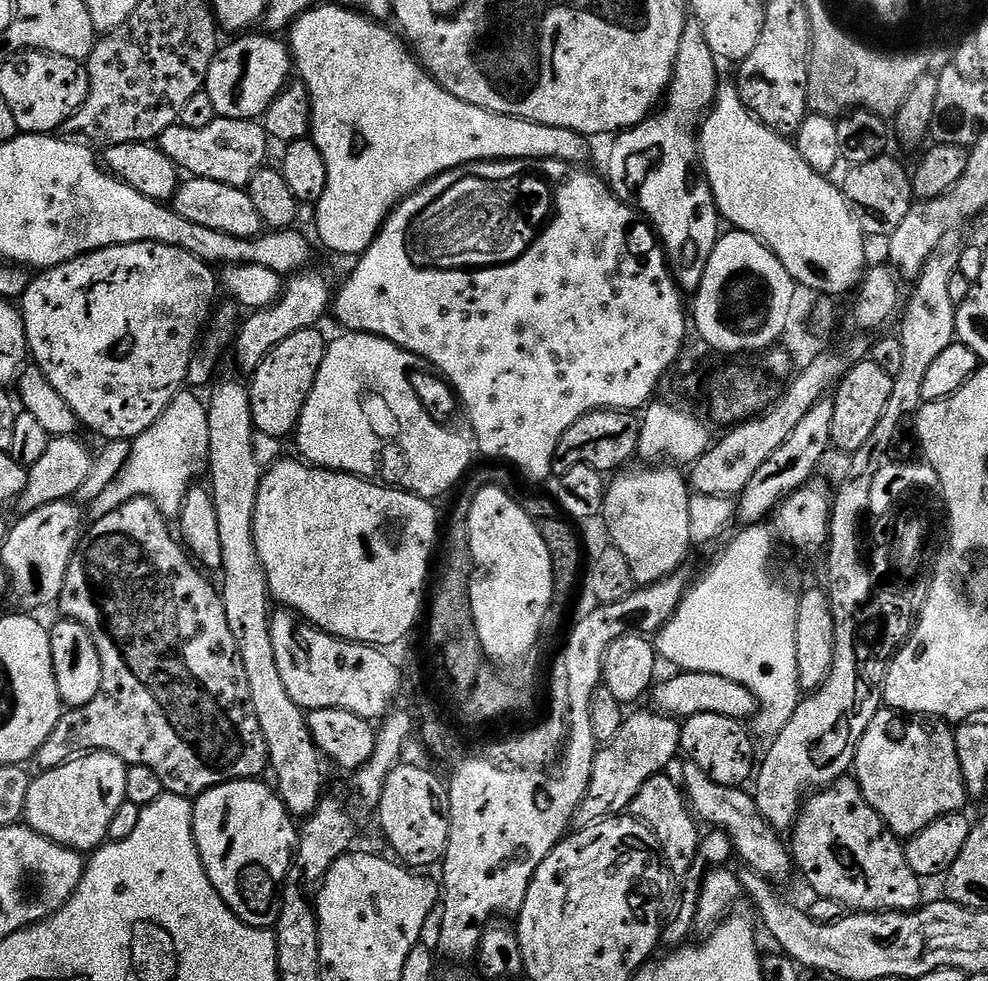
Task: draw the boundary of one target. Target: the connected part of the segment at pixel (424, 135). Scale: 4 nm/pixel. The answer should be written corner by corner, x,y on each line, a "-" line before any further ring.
329,2
326,6
310,10
306,14
298,17
295,24
290,29
290,51
292,54
292,63
299,79
303,80
306,90
310,94
312,103
312,131
310,139
312,143
318,146
322,158
326,162
326,174
328,175
328,185
322,194
322,198
315,205
316,224
315,231
320,231
320,240
332,252
337,252
340,256
352,256
359,258
364,255
372,243
376,240
376,235
384,227
384,222
388,215
392,213
393,208
402,200
409,199
427,180
432,180
435,176
440,176
443,172
455,173
463,169
466,164
482,164
489,160
530,160
539,162
541,160
561,160
567,164
585,163
584,159
588,156
589,141
580,133
565,128
551,128
535,124
529,120
519,120
513,116
503,116
494,114
490,110
482,110
478,106
470,106
470,102
462,102
462,98
454,98
433,76
424,71
420,61
410,51
407,43
395,31
384,28
383,23
377,22
364,15
363,12
357,12
347,6
339,8
336,2

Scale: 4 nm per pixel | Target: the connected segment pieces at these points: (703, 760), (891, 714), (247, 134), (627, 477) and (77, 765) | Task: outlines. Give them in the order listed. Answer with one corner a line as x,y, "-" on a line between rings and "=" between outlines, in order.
694,714
680,724
680,751
685,757
688,755
687,759
696,764
698,770
702,770
718,786
744,788
747,780
749,783
753,779
754,769
758,764
758,752
756,756
756,748
752,745
753,733
748,733
744,727
745,721
726,718
726,714
=
887,706
881,709
881,712
873,711
870,726
866,726
866,734
862,734
856,747
854,779
868,805
884,821
885,829
893,836
911,838
926,830
926,826
938,818
955,812
963,813
964,803
969,803
970,797
962,778
962,766
958,762
956,738
945,721
897,712
=
217,118
203,130
190,130
179,122
160,136
158,147
189,177
222,182
226,186
247,189
258,169
265,167
270,137
263,123
254,120
=
640,466
637,472
628,471
611,477
604,494
602,521
608,527
611,547
626,554
637,585
647,586
685,567
684,559
694,548
690,534
692,496
689,481
679,467
=
90,752
49,772
39,773
29,783
23,819
48,840
81,854
91,853
108,840
110,822
126,800
129,765
109,752

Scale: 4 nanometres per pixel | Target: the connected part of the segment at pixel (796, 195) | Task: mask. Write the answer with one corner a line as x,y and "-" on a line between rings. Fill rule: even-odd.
728,82
721,87
716,94
716,103
712,105
710,111
705,115
699,129
698,139
700,141
700,162
704,165
704,177
708,179
708,185
712,188
712,193
716,199
716,210
720,213
725,221
728,220
733,229
750,234
754,238
758,238
773,254
778,258
778,262
782,262
782,266
786,266
786,270
796,281
801,289
809,288
812,292
824,292
825,297
837,298
836,296
844,296
848,291
855,289
857,285
863,281
866,275
866,267
864,268
864,243
866,237
864,231
858,226
858,222
854,218
852,209
848,207
848,200
844,197
843,191
839,187
836,188
833,182
827,176
820,176
814,170
810,170
810,166
806,166
806,162
802,162
802,154
798,154
795,143
787,136
780,136
774,130
770,130
766,125
758,119
758,117
749,110
742,102
740,92
736,88
735,83

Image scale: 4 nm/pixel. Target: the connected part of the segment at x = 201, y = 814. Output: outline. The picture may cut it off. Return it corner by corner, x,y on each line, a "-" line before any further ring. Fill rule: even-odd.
259,779
255,780
232,780
228,784
223,784
217,788
212,788
209,792
203,792
200,796
195,797
192,806
192,829
194,830
194,838
198,846
198,854
200,860
204,863
204,868
208,871
210,882
214,886
214,890
218,890
218,894
222,894
222,898
226,902
226,906
230,906
230,910
234,915
255,928
271,929
275,925
276,920
280,917
281,892
287,881
288,872
292,869
294,853
296,851
296,841
298,839
298,828
294,823
293,817
290,815
284,803
280,800
279,795
273,789
268,788

